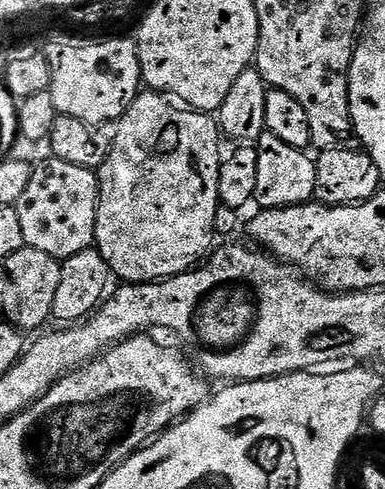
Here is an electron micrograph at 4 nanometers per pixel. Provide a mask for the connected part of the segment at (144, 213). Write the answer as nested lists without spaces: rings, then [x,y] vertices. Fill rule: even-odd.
[[[140,92],[129,109],[123,113],[123,117],[119,119],[115,128],[113,148],[97,171],[99,207],[97,208],[97,220],[95,221],[94,249],[98,250],[116,279],[123,278],[119,280],[127,284],[162,282],[165,278],[172,278],[178,274],[185,274],[189,270],[196,269],[212,253],[213,247],[217,242],[215,217],[217,216],[217,208],[221,204],[219,201],[219,164],[221,161],[219,138],[221,139],[221,131],[218,121],[210,113],[184,108],[162,93]]]

